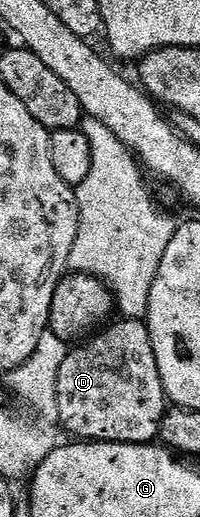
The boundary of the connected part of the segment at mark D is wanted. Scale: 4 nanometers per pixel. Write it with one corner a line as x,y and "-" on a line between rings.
145,320
116,321
67,352
60,367
60,379
56,383
60,425
74,436
71,438
83,442
119,441
129,445
148,445
159,440
162,420
168,412
168,398
156,367
156,351
152,351
152,339

